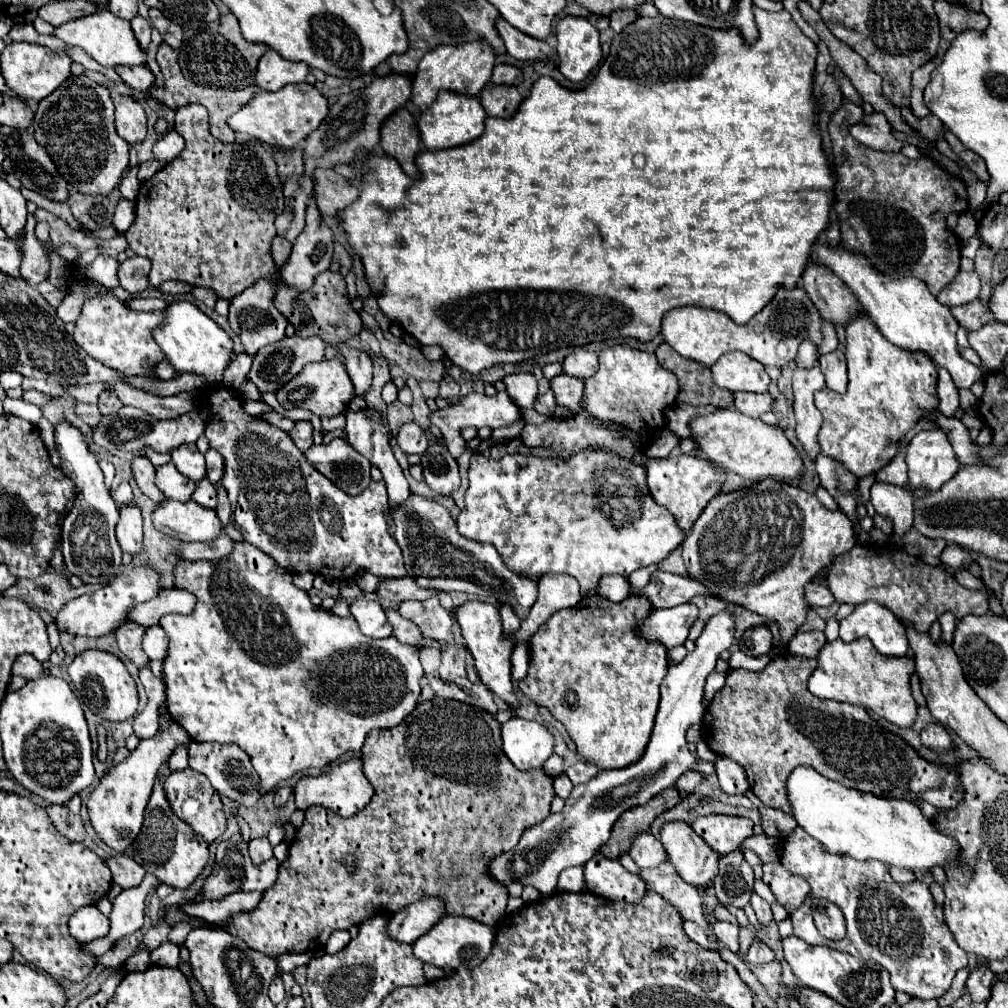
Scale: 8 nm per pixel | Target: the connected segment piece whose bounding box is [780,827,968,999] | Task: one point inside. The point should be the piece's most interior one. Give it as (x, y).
(912, 949)

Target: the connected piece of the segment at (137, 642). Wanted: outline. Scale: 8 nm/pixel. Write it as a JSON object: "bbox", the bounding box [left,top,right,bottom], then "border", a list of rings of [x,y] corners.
{"bbox":[116,621,148,667],"border":[[[126,621],[122,623],[116,631],[116,641],[118,641],[118,647],[120,651],[136,665],[136,667],[142,667],[142,665],[148,665],[148,657],[146,653],[142,651],[142,637],[146,635],[146,629],[142,629],[140,625],[132,623],[132,621]]]}

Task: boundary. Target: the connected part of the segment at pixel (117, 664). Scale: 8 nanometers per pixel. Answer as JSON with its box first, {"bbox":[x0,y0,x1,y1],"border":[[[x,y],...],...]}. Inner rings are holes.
{"bbox":[68,649,138,721],"border":[[[88,649],[74,657],[74,661],[68,665],[68,675],[72,679],[72,685],[76,689],[76,695],[80,701],[88,705],[90,711],[100,715],[106,721],[126,721],[136,713],[138,707],[138,691],[136,681],[130,677],[126,665],[112,653]]]}

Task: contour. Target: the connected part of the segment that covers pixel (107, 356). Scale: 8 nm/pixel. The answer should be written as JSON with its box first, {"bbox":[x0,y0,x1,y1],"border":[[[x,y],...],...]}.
{"bbox":[74,295,164,377],"border":[[[112,295],[92,297],[84,303],[82,315],[76,321],[74,339],[76,343],[106,367],[120,371],[122,375],[146,375],[152,377],[152,367],[164,359],[160,347],[152,339],[152,329],[164,319],[162,311],[156,313],[134,313],[128,311],[122,301]]]}

